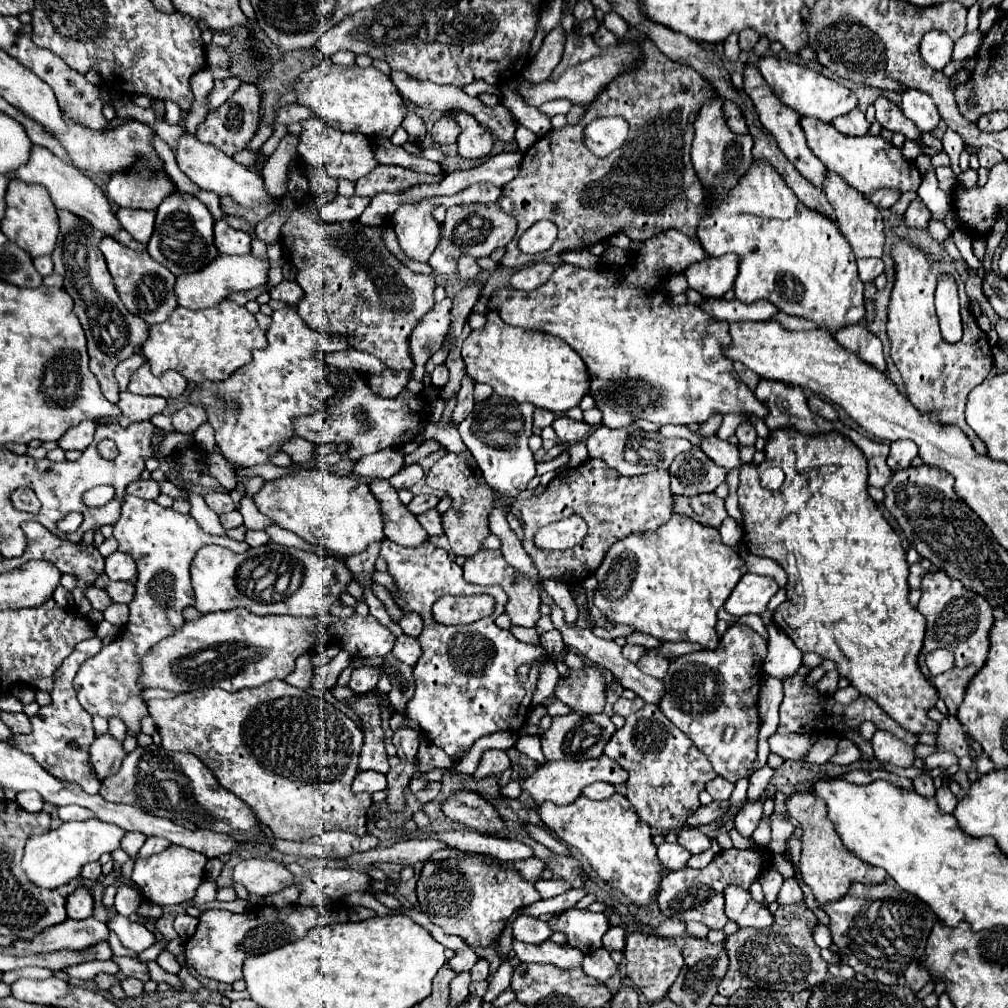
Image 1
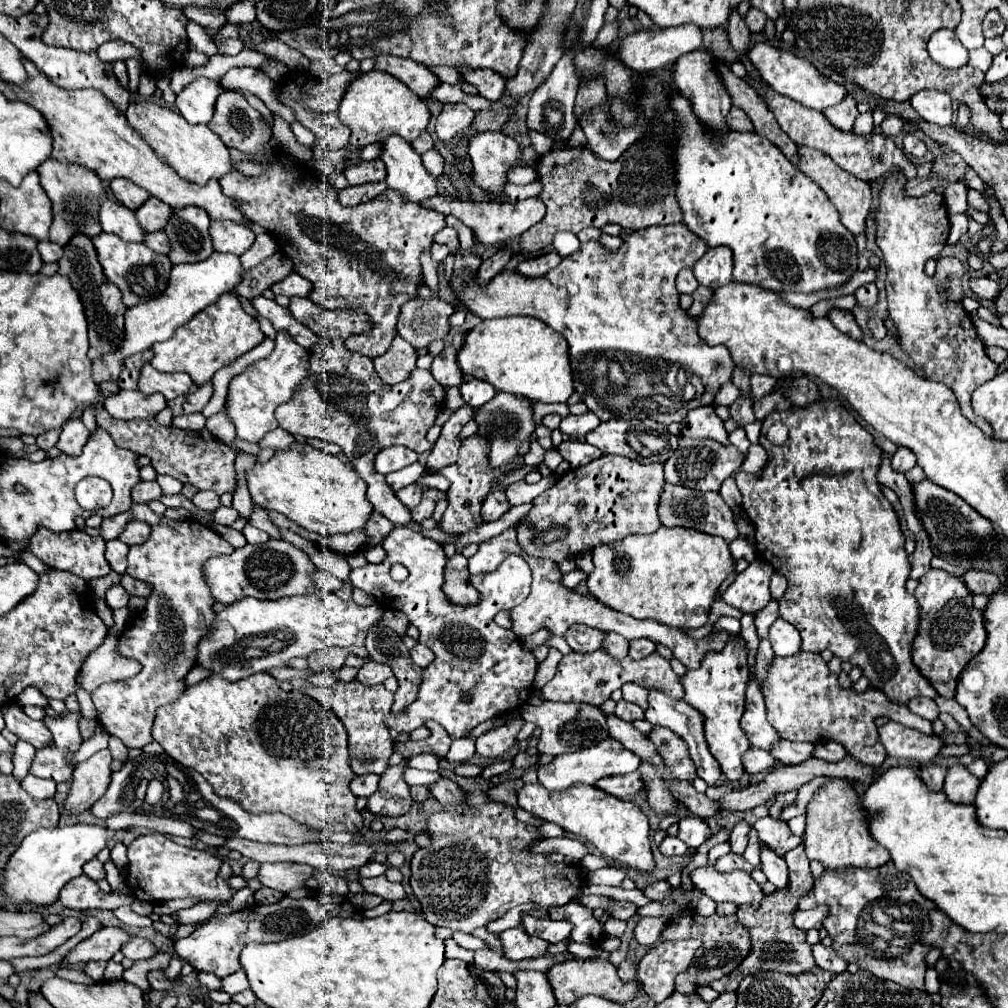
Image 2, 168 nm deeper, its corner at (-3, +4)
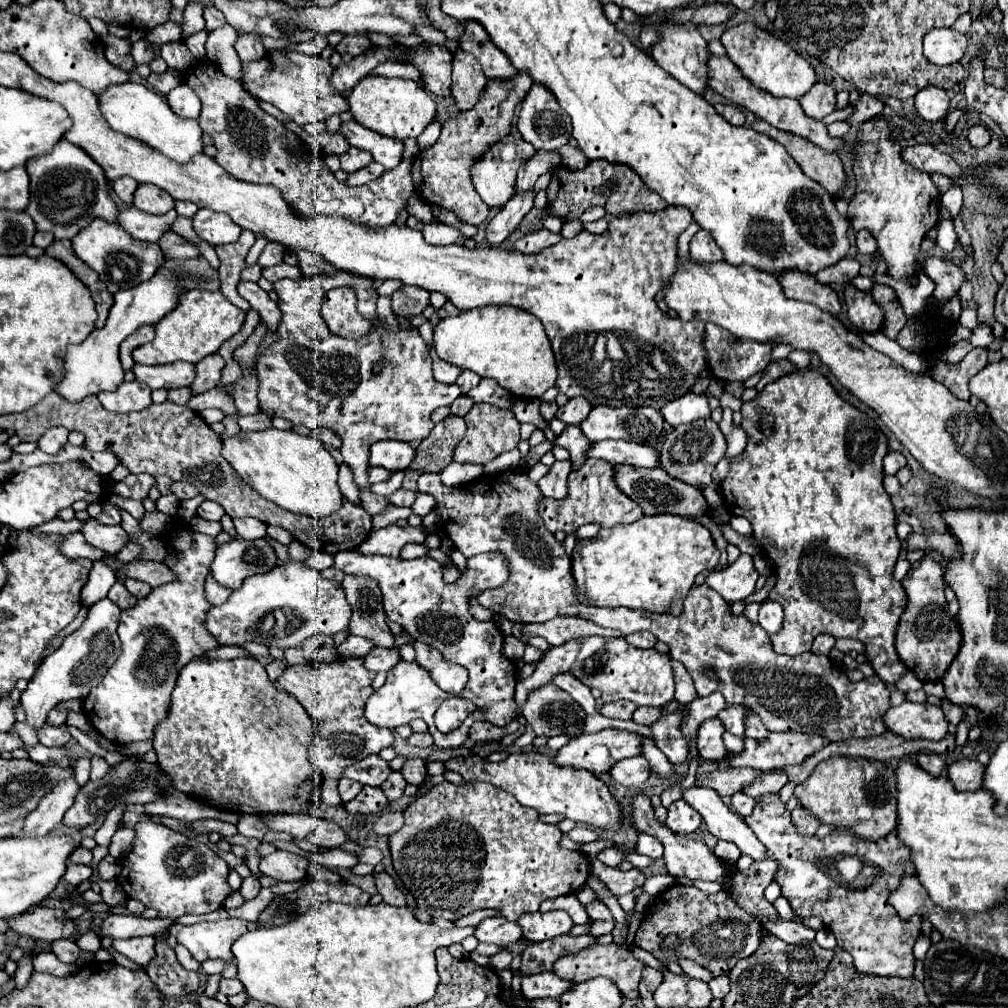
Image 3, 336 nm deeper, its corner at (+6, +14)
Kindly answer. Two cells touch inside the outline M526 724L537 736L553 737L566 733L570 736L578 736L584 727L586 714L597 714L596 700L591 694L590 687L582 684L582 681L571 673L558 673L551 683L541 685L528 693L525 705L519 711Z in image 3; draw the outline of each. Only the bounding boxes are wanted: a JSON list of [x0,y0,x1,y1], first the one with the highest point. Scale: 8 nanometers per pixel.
[[551,672,597,714],[519,683,586,738]]

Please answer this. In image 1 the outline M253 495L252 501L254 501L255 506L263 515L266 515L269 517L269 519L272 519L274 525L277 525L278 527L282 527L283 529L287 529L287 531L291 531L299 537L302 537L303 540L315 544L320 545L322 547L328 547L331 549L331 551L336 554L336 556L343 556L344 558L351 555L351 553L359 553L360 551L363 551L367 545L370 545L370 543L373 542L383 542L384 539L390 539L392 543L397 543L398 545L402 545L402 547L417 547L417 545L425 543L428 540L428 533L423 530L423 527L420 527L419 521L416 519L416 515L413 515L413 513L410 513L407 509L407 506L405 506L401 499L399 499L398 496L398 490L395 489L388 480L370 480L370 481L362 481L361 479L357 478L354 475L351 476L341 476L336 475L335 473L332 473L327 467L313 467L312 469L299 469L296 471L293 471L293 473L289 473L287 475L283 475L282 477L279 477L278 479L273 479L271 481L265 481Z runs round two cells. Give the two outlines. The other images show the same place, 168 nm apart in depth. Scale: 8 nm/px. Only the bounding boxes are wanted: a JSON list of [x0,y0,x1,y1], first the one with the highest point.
[[252,467,386,558],[368,480,428,547]]

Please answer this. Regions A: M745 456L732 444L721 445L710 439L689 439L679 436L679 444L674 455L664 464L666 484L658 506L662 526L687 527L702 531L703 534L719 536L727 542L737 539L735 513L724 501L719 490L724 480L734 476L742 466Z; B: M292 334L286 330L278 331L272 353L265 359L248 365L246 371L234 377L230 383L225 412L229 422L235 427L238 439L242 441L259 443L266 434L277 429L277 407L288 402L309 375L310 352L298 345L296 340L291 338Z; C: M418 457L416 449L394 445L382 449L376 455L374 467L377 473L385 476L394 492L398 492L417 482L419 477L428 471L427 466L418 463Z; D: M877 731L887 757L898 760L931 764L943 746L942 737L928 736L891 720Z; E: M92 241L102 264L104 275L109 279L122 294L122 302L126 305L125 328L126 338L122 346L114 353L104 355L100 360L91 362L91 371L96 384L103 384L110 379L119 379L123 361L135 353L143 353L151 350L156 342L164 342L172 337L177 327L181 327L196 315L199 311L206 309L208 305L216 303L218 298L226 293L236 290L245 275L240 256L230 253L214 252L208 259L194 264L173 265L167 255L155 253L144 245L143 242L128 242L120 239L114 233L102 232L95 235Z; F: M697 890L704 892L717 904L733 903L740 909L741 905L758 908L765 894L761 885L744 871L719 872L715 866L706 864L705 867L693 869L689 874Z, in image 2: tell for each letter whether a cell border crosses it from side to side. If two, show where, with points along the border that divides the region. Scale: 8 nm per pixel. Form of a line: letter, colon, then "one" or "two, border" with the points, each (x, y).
A: two, border (667, 482), (698, 490), (714, 490), (718, 492)
B: one
C: two, border (417, 460), (400, 468), (384, 475)
D: one
E: two, border (173, 265), (162, 294), (127, 308)
F: one

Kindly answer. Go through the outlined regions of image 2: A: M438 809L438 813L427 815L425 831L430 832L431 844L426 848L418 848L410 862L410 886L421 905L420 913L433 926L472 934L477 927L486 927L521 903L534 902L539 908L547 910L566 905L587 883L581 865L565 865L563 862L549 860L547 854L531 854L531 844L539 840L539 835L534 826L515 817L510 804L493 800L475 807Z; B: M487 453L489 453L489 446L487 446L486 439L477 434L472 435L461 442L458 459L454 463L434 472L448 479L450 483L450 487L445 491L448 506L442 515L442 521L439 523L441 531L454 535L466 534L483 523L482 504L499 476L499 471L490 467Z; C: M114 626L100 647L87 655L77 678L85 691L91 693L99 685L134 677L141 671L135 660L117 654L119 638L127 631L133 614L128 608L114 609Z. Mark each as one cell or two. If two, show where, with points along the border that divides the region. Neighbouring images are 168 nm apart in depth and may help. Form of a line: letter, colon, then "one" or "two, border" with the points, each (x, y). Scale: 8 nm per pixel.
A: one
B: one
C: one

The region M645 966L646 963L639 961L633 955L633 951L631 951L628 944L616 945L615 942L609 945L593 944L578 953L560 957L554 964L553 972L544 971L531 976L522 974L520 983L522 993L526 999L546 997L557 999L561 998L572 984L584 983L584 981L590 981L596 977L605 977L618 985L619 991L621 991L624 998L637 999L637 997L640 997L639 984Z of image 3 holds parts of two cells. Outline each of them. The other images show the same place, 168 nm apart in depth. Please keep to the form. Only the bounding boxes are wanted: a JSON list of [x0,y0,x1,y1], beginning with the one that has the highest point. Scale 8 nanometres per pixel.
[[553,942,646,999],[520,971,572,999]]

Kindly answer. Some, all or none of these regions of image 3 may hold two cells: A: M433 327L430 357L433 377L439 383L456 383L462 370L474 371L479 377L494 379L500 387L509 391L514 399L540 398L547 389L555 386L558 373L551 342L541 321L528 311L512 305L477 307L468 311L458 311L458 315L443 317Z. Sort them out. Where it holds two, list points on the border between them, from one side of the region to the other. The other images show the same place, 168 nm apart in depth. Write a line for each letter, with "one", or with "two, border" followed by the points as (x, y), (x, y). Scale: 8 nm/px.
A: two, border (431, 348), (442, 359), (462, 369)

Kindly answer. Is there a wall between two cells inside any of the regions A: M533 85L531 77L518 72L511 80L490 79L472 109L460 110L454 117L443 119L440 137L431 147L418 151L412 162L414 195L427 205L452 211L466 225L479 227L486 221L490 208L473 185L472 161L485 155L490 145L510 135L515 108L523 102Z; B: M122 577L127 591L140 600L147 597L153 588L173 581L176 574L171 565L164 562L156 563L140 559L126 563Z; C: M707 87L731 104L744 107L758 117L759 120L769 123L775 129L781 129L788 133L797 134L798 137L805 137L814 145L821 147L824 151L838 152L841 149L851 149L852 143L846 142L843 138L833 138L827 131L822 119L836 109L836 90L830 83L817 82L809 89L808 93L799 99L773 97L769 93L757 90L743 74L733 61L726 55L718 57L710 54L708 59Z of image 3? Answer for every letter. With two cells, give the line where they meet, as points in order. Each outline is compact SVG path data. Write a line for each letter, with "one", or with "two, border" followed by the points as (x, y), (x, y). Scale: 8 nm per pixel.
A: one
B: two, border (123, 578), (127, 576), (138, 578), (154, 587)
C: two, border (798, 99), (802, 110), (808, 116), (821, 121)

